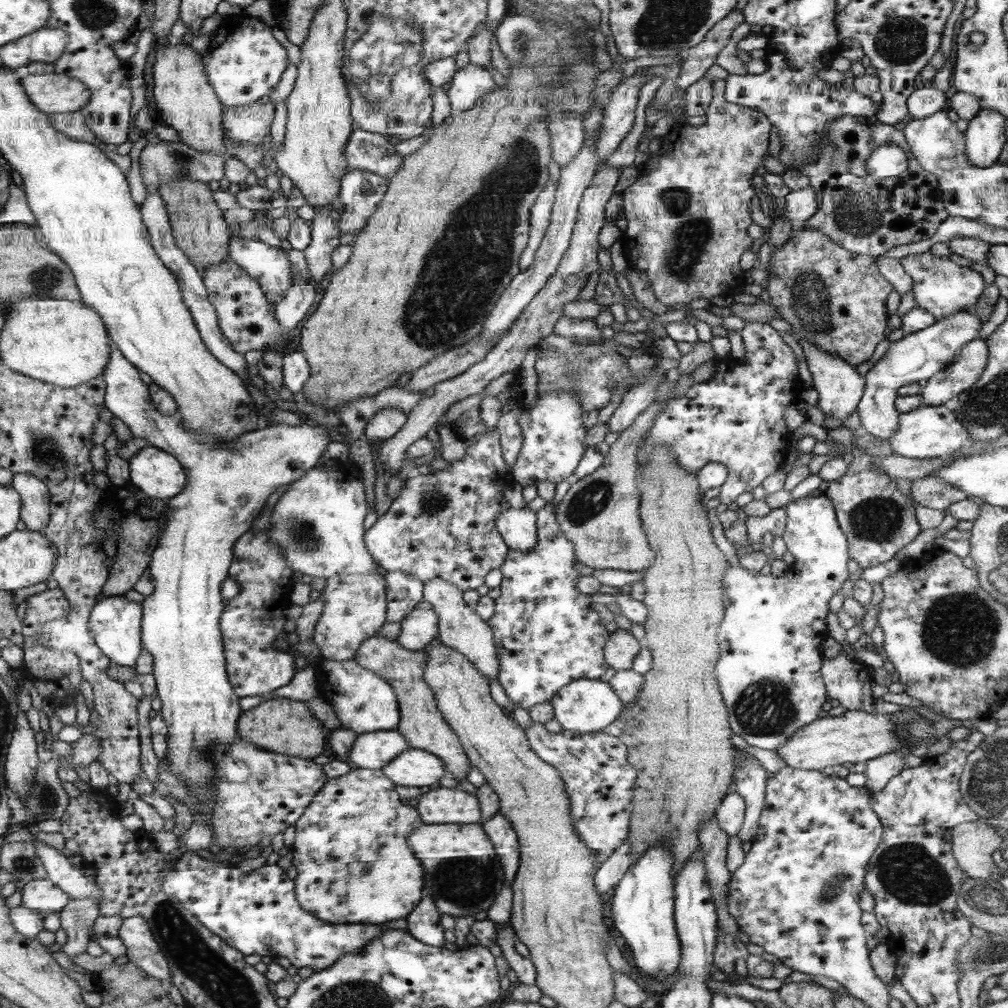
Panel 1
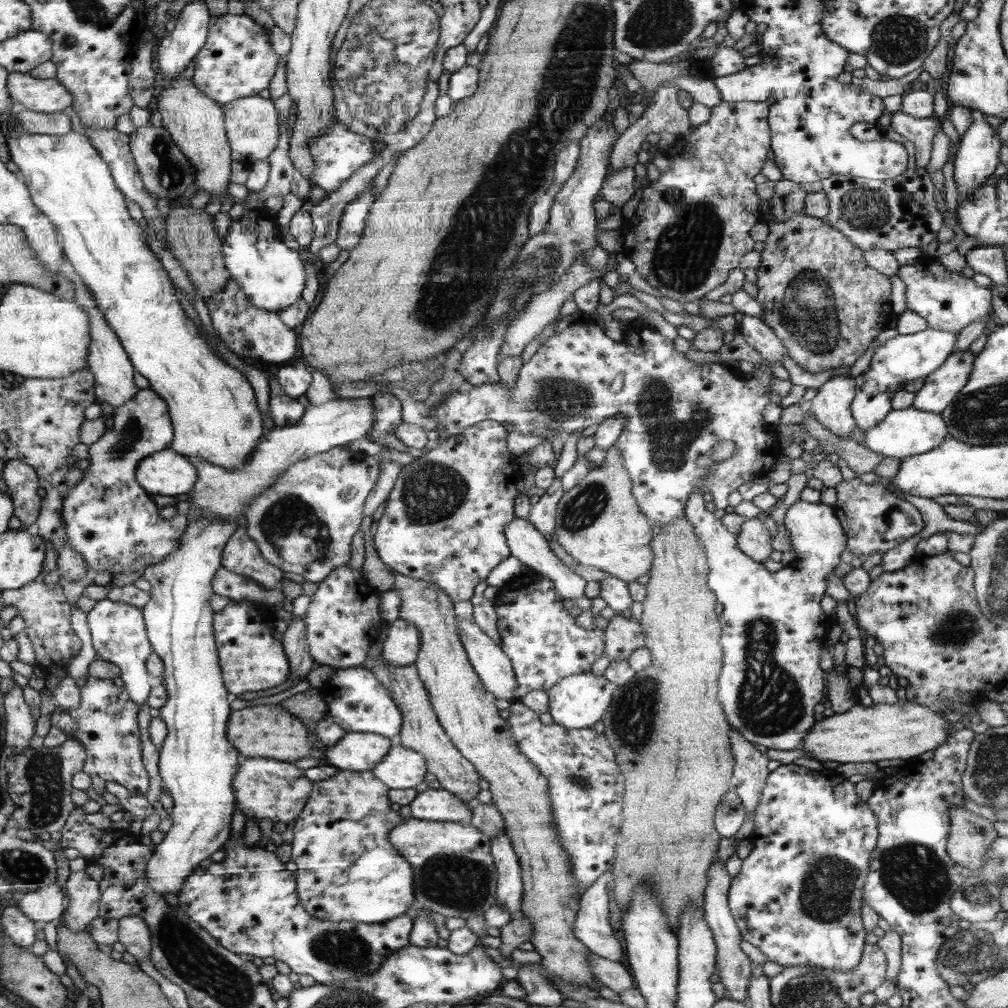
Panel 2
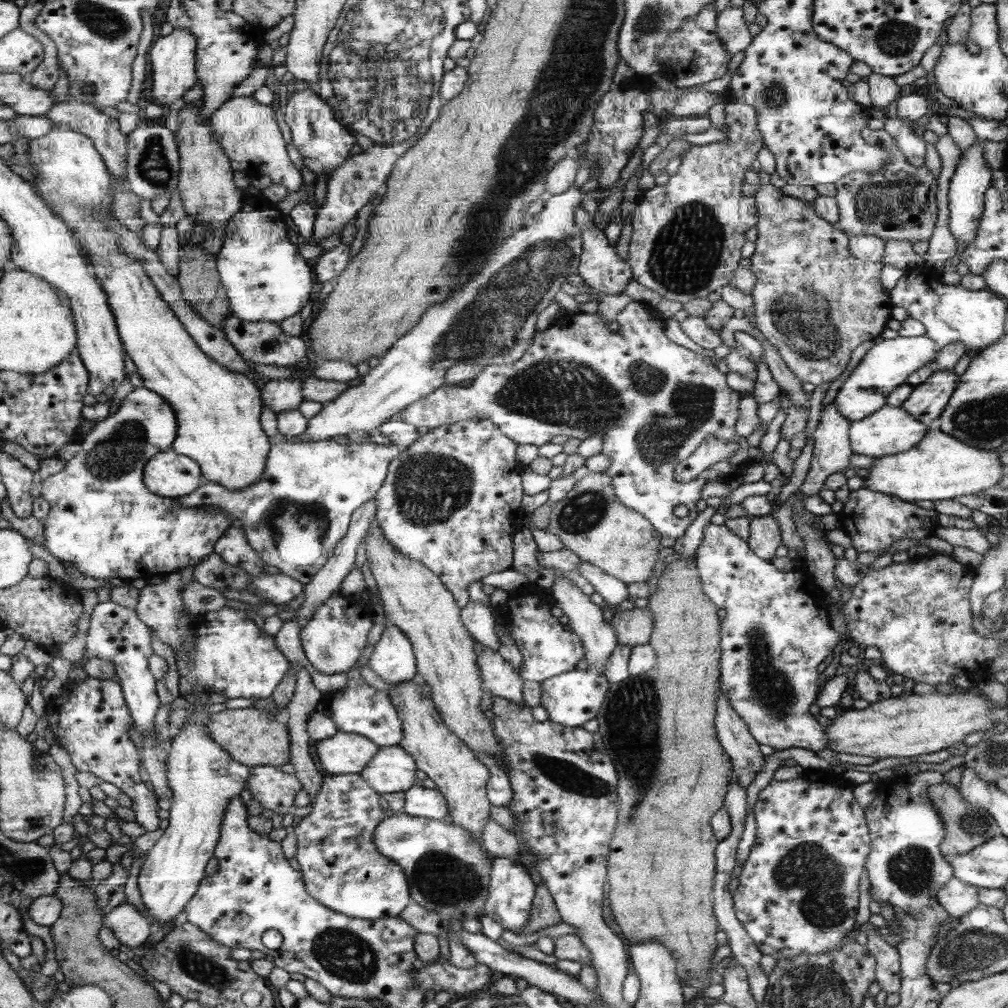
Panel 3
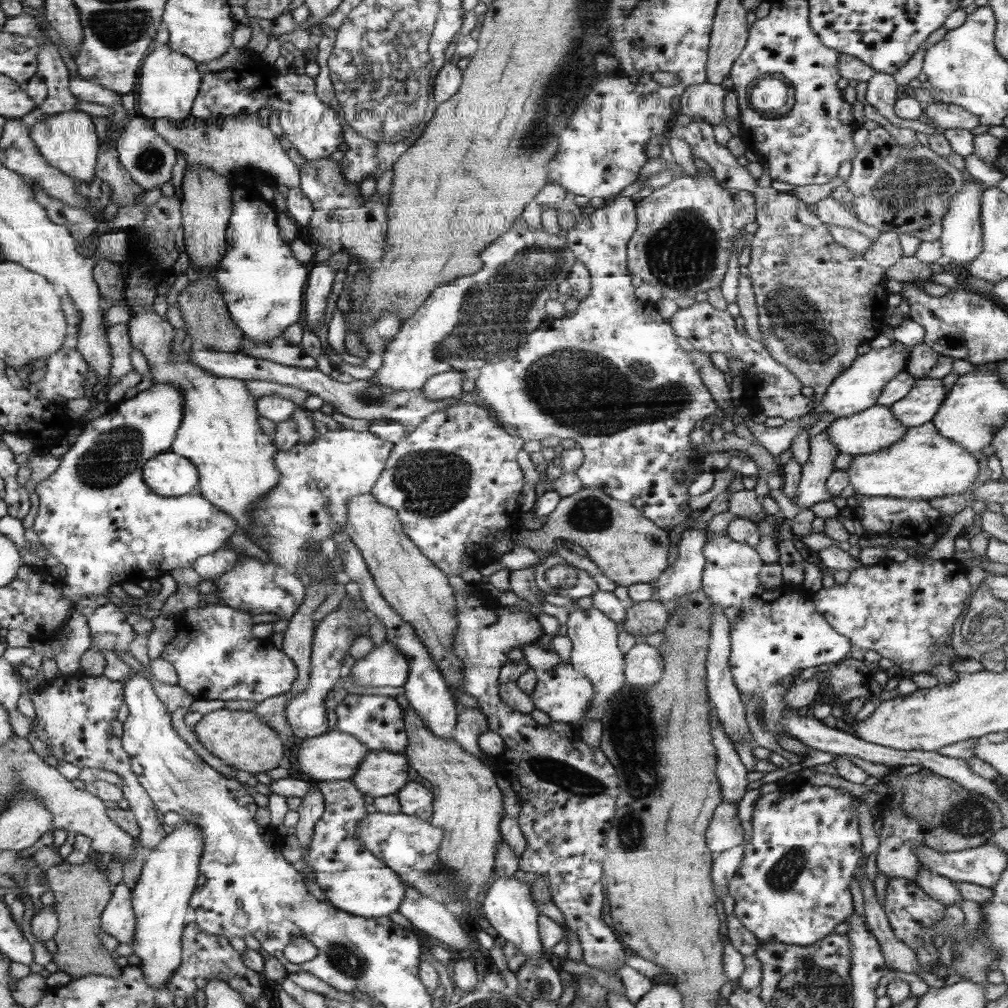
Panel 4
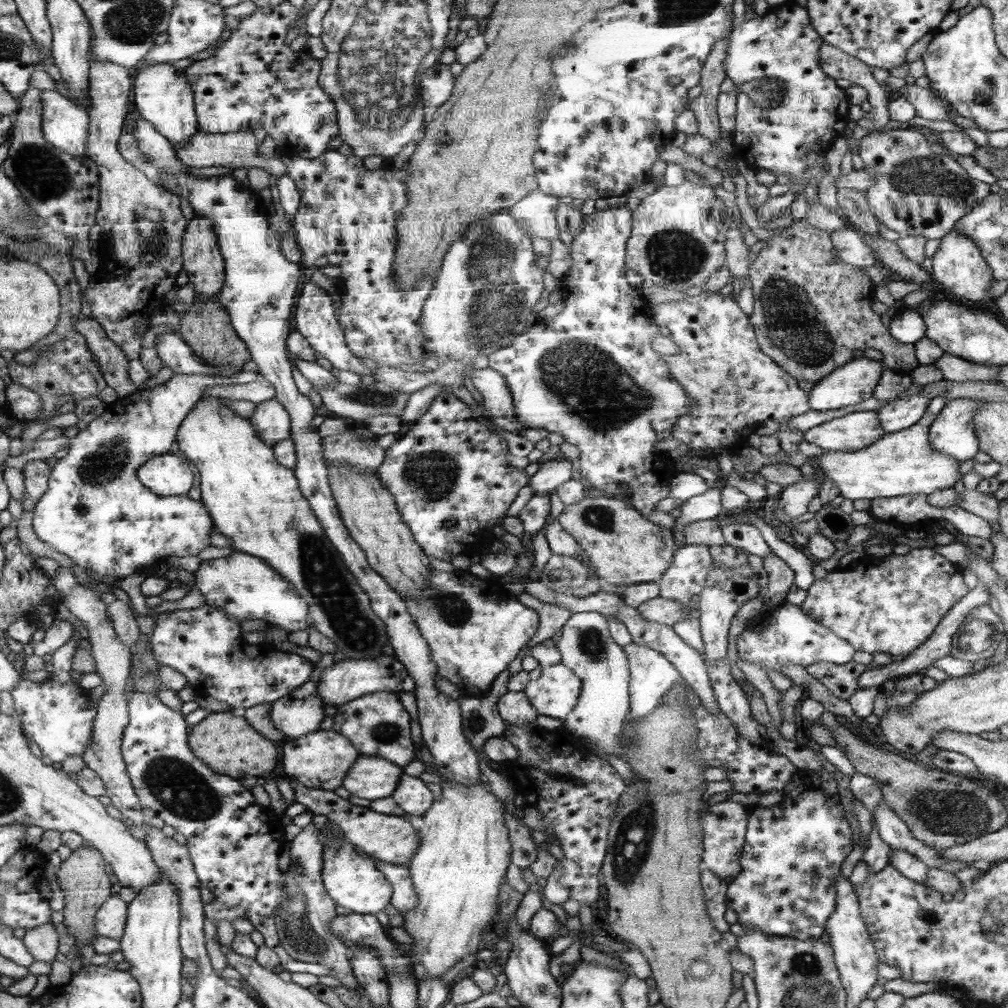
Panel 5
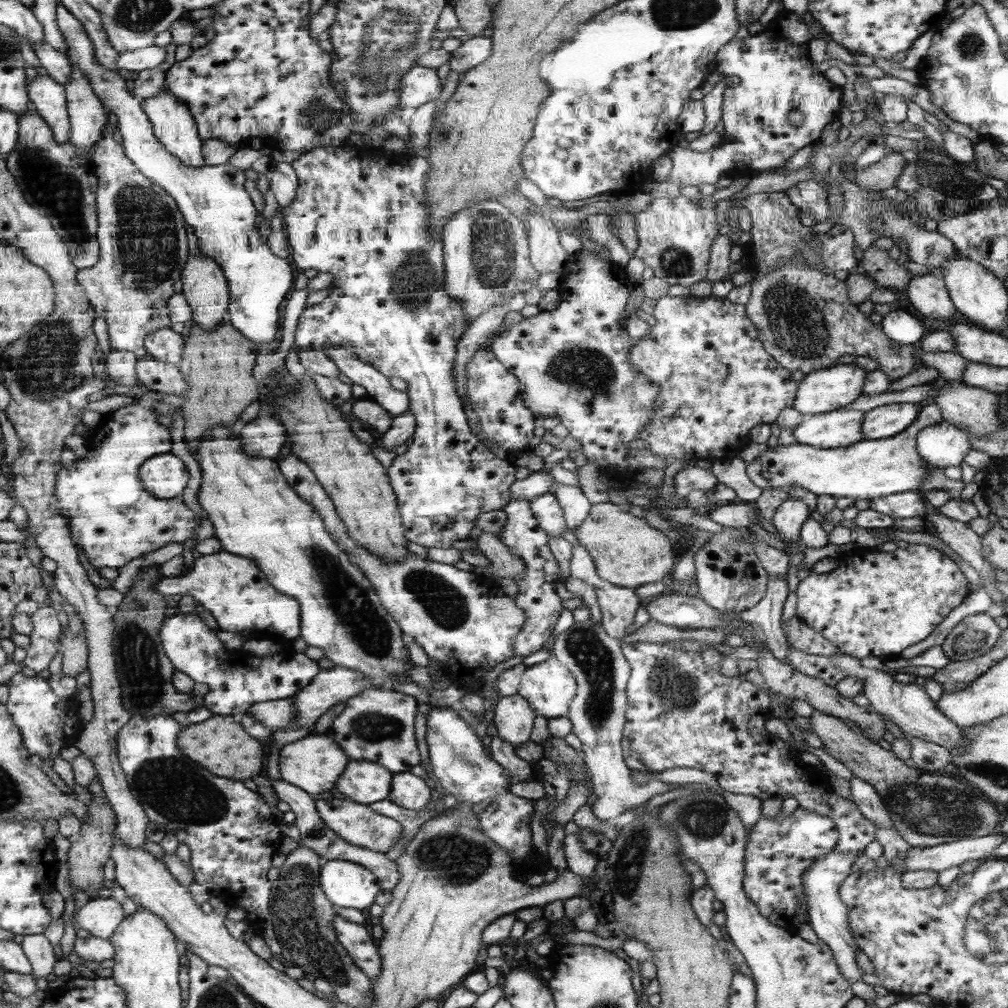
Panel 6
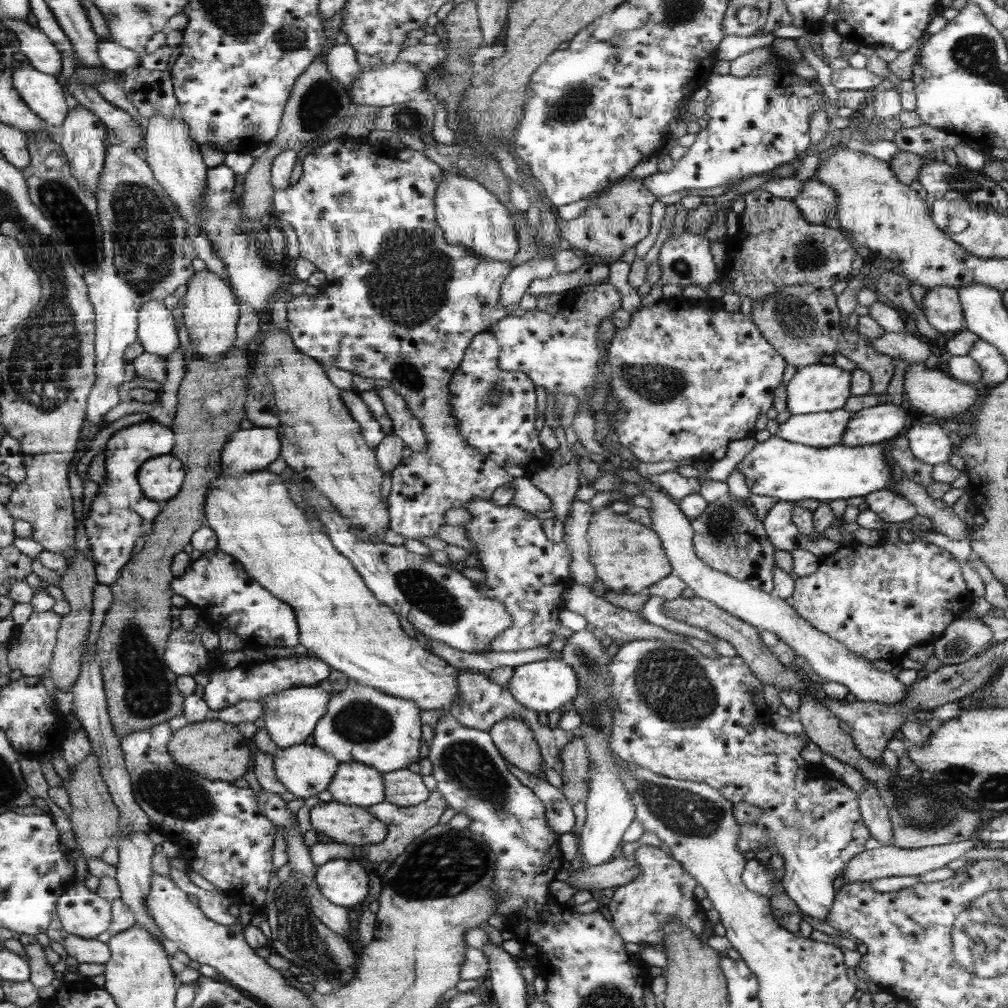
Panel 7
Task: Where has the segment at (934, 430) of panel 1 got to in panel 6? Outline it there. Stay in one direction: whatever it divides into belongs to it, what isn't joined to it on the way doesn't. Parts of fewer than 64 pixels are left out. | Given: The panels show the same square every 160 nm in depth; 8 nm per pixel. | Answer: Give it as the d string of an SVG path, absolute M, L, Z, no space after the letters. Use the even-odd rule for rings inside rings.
M847 408L816 414L793 428L793 434L800 444L821 449L850 446L860 442L865 412Z

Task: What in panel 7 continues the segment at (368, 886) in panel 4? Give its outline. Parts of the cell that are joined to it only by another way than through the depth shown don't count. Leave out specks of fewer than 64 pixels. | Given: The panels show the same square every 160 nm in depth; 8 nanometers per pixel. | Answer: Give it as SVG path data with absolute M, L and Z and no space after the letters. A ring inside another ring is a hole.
M339 858L317 867L315 883L334 905L347 908L368 896L368 872L358 860Z

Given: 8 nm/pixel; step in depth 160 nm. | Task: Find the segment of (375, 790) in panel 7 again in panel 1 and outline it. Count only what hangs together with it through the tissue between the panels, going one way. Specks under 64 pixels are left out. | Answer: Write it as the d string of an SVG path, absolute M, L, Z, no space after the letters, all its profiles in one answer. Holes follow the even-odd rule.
M410 747L384 766L385 775L397 786L425 787L446 774L445 762L435 754Z

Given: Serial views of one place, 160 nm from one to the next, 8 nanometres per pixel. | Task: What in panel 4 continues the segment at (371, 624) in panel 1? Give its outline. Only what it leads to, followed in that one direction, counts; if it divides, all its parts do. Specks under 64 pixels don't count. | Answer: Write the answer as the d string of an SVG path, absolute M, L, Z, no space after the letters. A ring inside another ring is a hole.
M338 607L330 612L315 626L314 638L311 646L311 673L308 686L302 691L290 696L286 707L286 718L292 727L293 733L304 739L314 738L328 732L325 698L334 688L334 684L345 674L343 661L349 654L350 647L356 636L351 628L351 614L348 609Z

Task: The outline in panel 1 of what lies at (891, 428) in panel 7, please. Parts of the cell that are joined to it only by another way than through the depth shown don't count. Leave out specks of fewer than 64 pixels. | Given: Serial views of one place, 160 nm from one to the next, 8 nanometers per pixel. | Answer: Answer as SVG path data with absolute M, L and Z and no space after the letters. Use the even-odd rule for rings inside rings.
M984 339L967 342L944 370L923 382L920 396L924 405L943 405L976 384L986 368L988 353Z

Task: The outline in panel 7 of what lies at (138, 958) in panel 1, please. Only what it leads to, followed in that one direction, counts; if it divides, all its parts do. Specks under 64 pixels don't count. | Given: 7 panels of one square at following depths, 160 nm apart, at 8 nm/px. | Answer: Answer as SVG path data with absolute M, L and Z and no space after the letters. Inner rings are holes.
M78 882L58 897L56 916L70 934L96 939L110 928L111 902Z

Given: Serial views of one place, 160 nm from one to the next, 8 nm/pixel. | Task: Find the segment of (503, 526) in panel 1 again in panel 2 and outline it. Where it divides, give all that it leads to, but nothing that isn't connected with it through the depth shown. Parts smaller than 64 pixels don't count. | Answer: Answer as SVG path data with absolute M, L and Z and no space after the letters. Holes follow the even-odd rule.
M517 518L516 521L510 522L505 530L505 535L508 538L511 554L520 560L520 563L524 566L542 574L542 577L548 578L556 587L562 600L574 600L574 606L578 606L582 612L591 610L592 599L584 595L587 581L581 575L574 574L572 569L565 566L554 555L548 540L527 519Z

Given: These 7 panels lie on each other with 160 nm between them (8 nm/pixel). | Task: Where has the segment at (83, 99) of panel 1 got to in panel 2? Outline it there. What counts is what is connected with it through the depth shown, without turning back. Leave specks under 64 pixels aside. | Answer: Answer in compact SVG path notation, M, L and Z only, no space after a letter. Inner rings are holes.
M9 73L6 88L18 107L41 113L62 113L74 98L55 78L33 78L30 73Z

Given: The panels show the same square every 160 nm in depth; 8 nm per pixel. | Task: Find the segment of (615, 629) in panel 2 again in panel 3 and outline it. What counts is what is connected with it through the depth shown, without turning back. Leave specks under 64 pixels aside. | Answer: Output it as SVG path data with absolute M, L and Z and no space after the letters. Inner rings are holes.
M623 606L615 611L611 623L617 630L619 645L634 647L649 644L654 617L646 608Z

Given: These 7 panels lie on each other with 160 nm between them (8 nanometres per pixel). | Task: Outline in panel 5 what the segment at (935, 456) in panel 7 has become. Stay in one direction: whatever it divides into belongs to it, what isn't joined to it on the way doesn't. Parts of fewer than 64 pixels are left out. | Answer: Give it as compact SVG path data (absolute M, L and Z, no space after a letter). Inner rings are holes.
M969 398L948 399L930 425L933 449L960 462L974 458L978 454L979 440L973 418L979 404L981 401Z

